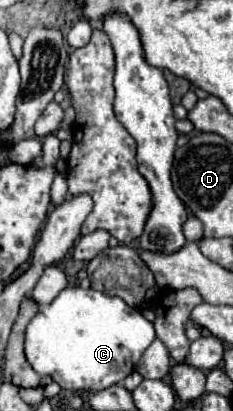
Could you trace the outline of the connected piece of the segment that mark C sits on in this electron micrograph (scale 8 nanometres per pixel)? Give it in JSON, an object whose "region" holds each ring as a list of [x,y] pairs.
{"region":[[[68,286],[30,320],[24,352],[28,364],[38,374],[50,376],[62,390],[104,390],[134,372],[138,358],[154,338],[152,322],[120,296]]]}

